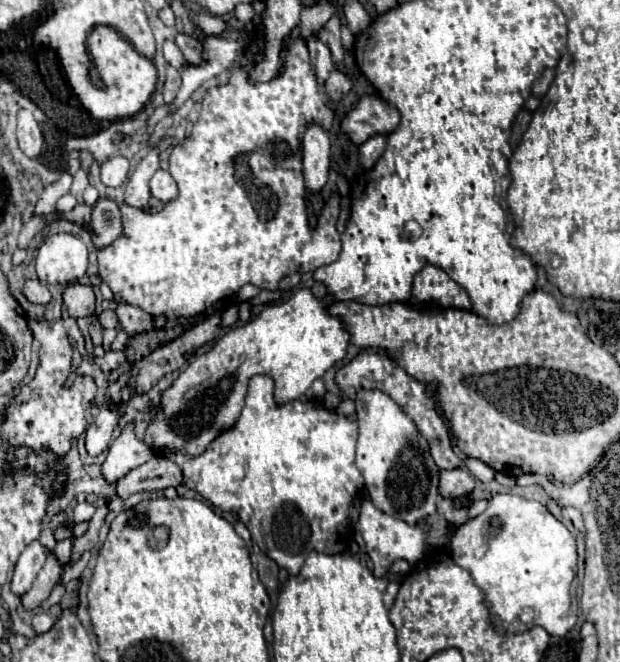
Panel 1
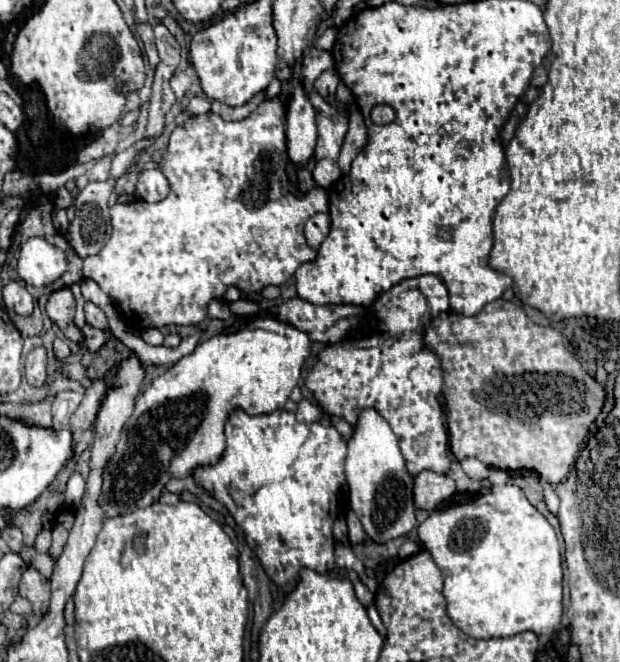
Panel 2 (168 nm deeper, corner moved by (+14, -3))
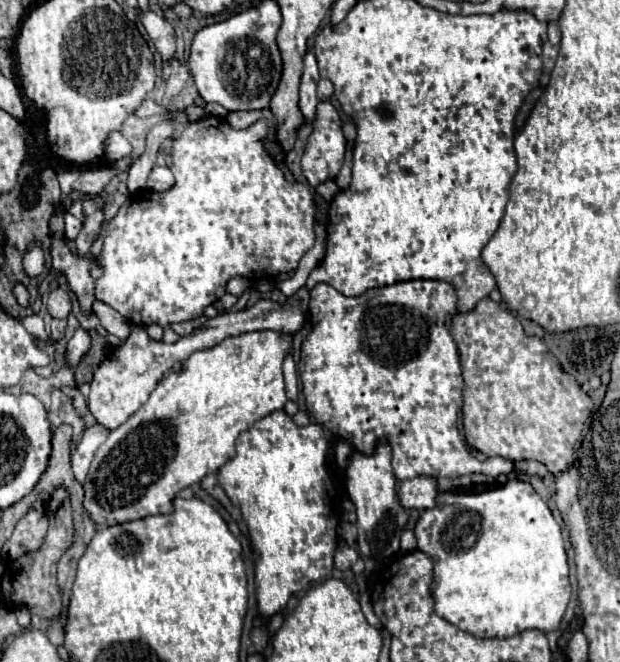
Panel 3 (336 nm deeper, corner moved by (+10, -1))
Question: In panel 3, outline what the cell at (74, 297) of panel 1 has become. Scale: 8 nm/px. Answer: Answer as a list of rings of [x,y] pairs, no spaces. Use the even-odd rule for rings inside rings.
[[[64,289],[50,291],[50,295],[48,295],[48,313],[54,319],[68,319],[70,311],[72,311],[72,301],[70,301],[68,291],[64,291]]]

